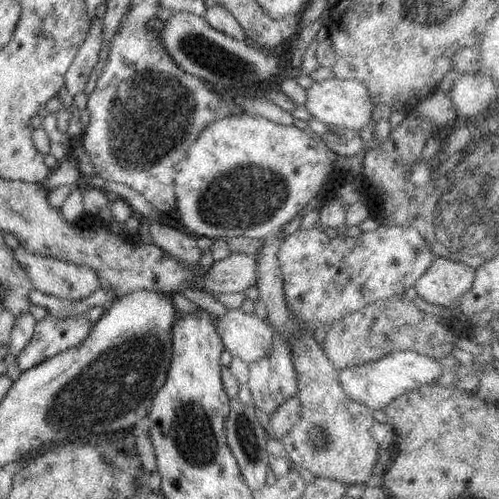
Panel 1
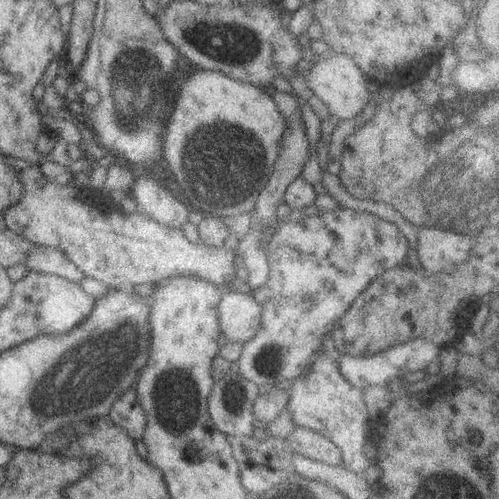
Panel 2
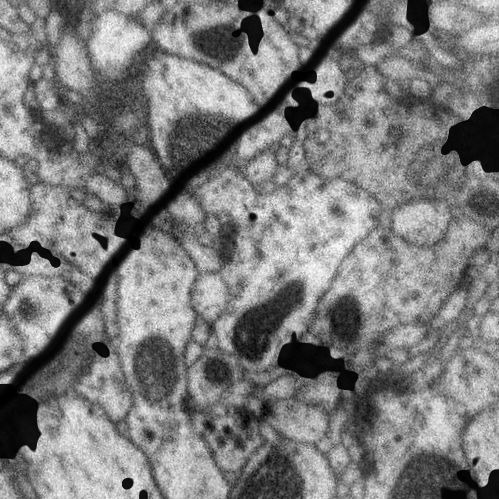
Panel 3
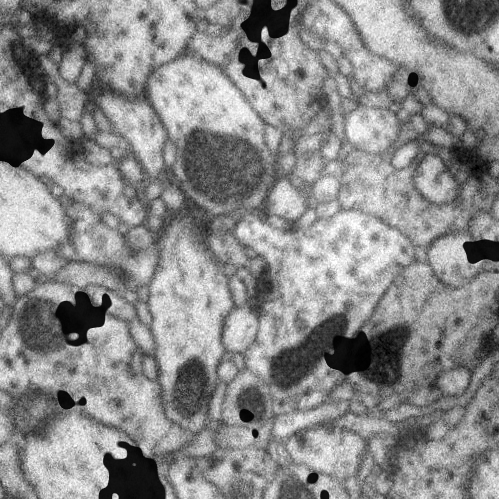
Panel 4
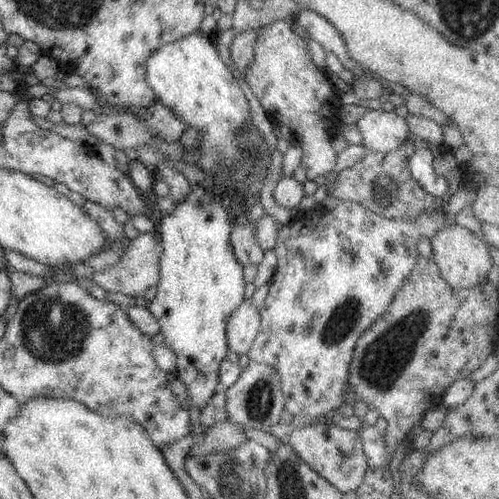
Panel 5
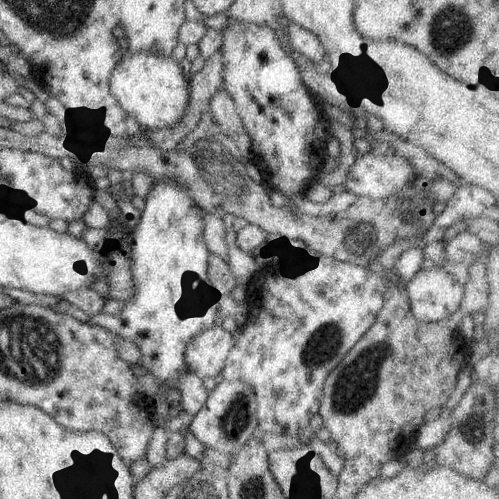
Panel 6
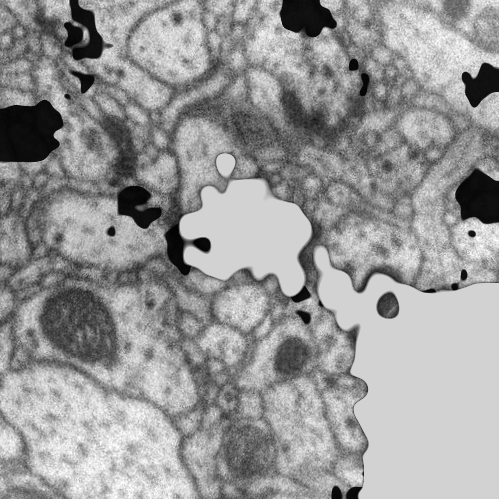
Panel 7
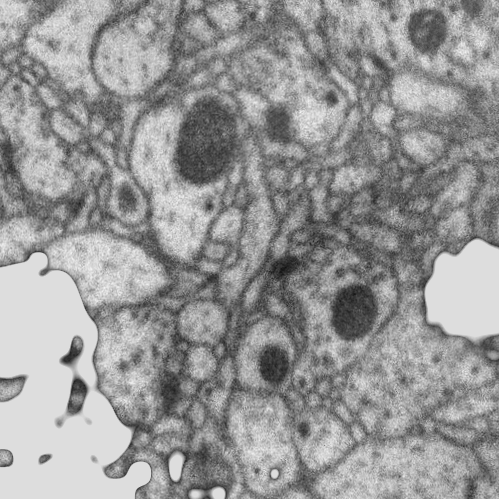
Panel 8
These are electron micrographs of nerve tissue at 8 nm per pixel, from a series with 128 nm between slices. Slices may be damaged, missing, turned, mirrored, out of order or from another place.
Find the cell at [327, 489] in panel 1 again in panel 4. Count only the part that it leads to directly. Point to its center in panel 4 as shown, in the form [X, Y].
[330, 451]

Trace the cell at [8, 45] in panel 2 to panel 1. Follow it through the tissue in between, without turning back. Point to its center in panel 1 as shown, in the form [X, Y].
[26, 75]

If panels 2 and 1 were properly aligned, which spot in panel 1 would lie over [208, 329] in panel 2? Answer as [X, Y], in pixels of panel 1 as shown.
[212, 342]

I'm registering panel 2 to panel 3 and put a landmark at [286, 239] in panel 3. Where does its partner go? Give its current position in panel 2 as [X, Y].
[313, 261]

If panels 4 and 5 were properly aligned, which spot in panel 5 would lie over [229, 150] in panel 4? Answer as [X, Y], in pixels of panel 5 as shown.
[240, 147]

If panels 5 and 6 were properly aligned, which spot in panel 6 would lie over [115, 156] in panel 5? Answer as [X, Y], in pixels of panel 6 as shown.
[93, 179]

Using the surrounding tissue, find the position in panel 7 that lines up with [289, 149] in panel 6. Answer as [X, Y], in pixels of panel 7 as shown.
[322, 95]

